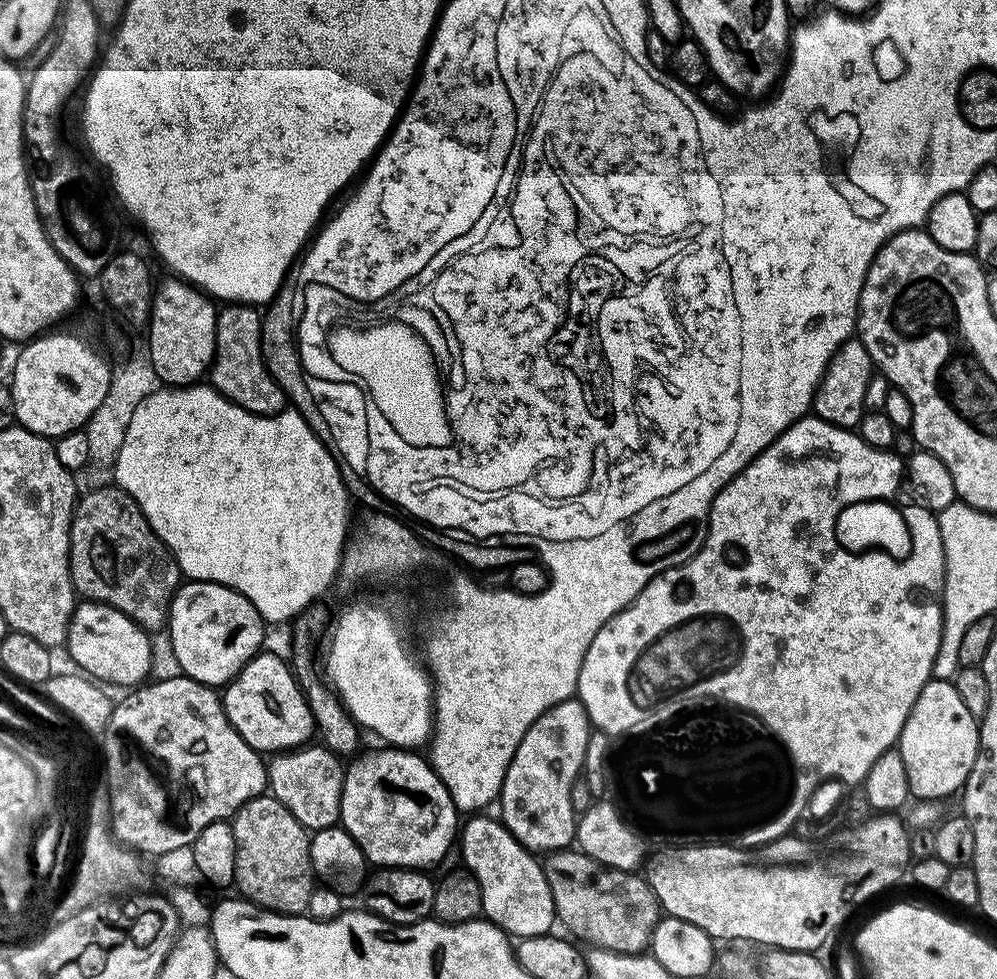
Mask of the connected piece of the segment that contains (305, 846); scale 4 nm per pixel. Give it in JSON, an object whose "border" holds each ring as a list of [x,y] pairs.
{"border":[[[271,794],[255,796],[246,802],[231,817],[232,833],[236,843],[236,857],[234,858],[234,884],[240,887],[239,895],[245,900],[251,900],[258,908],[270,912],[280,912],[283,916],[299,916],[307,913],[310,906],[310,894],[314,887],[314,873],[312,871],[312,855],[310,854],[310,833],[303,828]]]}

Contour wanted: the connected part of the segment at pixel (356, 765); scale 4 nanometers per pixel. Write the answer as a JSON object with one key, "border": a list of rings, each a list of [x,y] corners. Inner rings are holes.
{"border":[[[384,746],[381,749],[381,752],[365,751],[345,767],[339,827],[348,832],[350,838],[354,838],[369,865],[376,868],[432,870],[435,864],[443,862],[444,855],[451,848],[453,851],[458,840],[458,813],[450,798],[450,790],[446,790],[442,778],[438,778],[431,763],[425,757],[423,760],[416,756],[420,754],[415,751],[395,746]]]}

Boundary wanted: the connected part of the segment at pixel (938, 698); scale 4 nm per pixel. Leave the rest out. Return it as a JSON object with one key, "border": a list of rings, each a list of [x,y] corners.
{"border":[[[933,678],[924,685],[918,694],[910,714],[900,731],[898,751],[902,754],[902,762],[906,762],[906,778],[908,791],[917,801],[943,801],[943,796],[952,796],[963,789],[966,778],[976,761],[980,749],[980,726],[977,717],[966,710],[966,705],[958,695],[955,683],[951,679],[939,680]]]}

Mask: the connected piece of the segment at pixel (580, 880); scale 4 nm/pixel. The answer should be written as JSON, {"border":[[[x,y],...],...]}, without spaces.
{"border":[[[572,846],[547,853],[542,867],[550,886],[556,920],[564,923],[573,937],[585,940],[585,945],[615,952],[640,954],[651,945],[662,909],[643,875],[607,868]]]}

